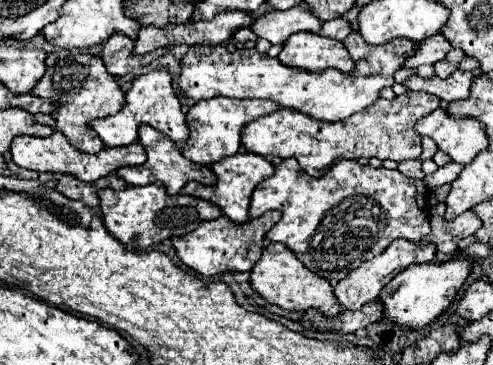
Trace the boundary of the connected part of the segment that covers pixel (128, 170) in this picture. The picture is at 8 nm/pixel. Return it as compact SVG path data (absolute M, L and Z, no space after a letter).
M140 126L138 128L138 142L144 146L146 150L146 156L148 160L142 164L142 166L124 166L124 168L118 168L116 174L126 182L126 184L132 184L132 186L144 186L144 184L152 184L152 182L162 182L164 188L166 188L166 194L174 196L182 190L182 186L190 180L196 180L204 186L214 186L216 184L216 176L210 168L206 166L200 166L200 164L194 164L190 160L186 160L182 156L182 152L176 148L176 144L162 132L154 130L152 126Z

